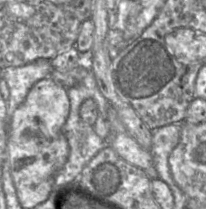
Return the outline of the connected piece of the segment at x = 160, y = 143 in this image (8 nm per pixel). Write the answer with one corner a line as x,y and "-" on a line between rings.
172,123
152,130
151,154
153,166
158,178
168,186
175,186
169,172
169,156
178,145
181,134
181,123

